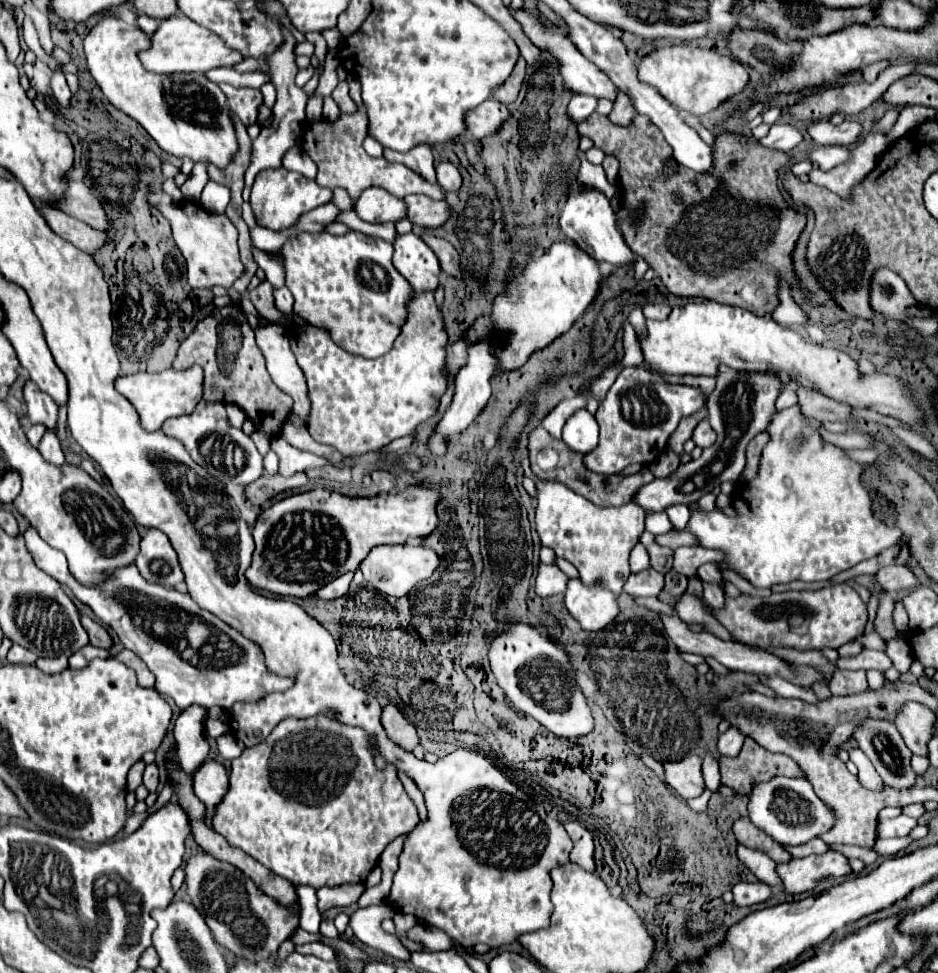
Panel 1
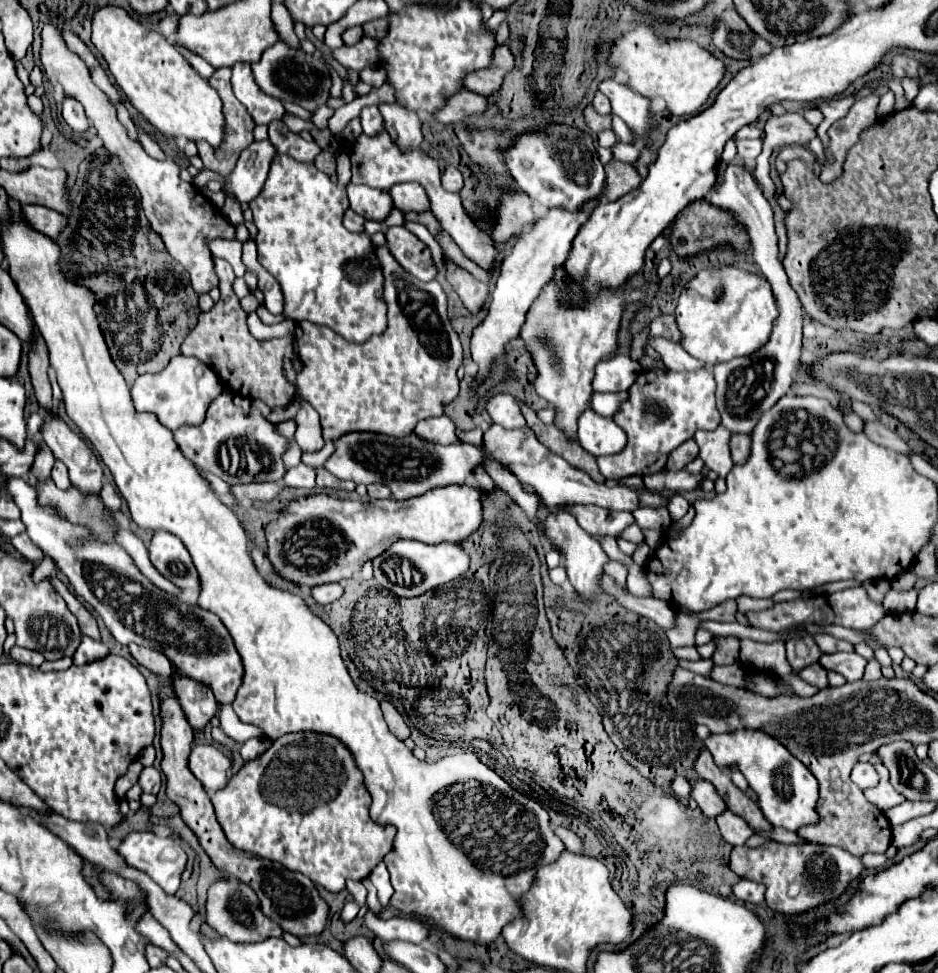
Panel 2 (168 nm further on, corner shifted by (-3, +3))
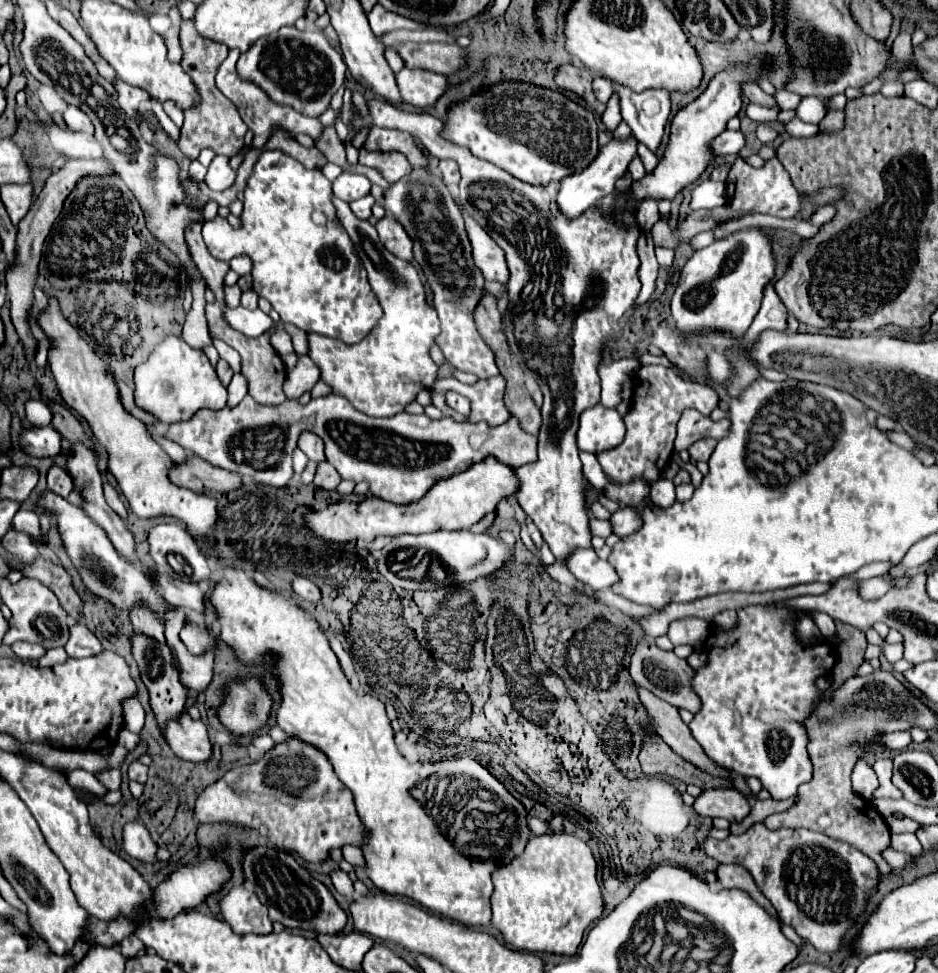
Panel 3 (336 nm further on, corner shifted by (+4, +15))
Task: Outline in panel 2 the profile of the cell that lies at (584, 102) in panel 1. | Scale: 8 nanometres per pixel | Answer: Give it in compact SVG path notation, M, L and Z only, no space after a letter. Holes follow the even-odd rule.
M595 92L595 96L593 96L593 108L599 112L599 114L609 114L611 112L611 106L609 106L609 98L607 96L603 96L601 92Z

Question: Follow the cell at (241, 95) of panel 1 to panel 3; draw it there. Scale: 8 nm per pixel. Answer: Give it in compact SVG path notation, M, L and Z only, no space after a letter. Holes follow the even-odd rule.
M232 48L230 54L228 54L228 58L226 58L226 60L220 64L220 68L218 68L216 86L218 86L218 90L238 108L242 120L244 120L246 126L252 130L252 134L254 134L252 148L262 148L262 146L268 142L268 138L274 134L276 128L282 128L282 130L292 132L292 134L299 134L299 132L301 132L310 135L313 140L318 139L324 130L324 126L322 126L320 120L316 120L316 118L306 118L306 116L294 112L294 110L288 108L288 106L274 104L274 102L266 96L266 92L262 92L256 84L242 82L242 80L238 78L238 74L236 74L236 60L238 60L238 56L240 56L238 48Z

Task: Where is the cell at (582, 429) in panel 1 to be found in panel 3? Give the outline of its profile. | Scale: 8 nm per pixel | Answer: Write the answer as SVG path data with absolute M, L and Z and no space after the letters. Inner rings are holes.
M594 406L582 412L580 428L578 428L578 448L582 452L604 452L610 450L624 440L624 420L616 410L608 410L604 406Z

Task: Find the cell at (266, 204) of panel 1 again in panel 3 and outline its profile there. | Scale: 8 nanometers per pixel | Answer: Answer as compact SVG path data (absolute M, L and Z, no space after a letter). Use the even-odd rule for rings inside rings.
M264 150L254 164L244 188L242 226L232 228L226 218L217 215L207 221L202 230L210 254L218 260L230 262L234 256L248 256L252 260L252 290L266 298L286 324L298 326L304 332L318 332L330 338L340 338L346 344L356 344L366 338L382 318L382 306L372 292L367 272L360 258L354 254L350 236L340 228L336 210L330 202L330 180L320 170L306 170L298 160L280 152Z

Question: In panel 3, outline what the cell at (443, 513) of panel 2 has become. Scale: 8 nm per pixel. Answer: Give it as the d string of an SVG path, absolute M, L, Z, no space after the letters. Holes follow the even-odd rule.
M494 456L472 464L466 472L454 474L446 480L438 480L424 498L412 504L388 504L378 498L366 498L364 502L338 502L328 506L326 510L314 510L306 516L306 524L326 542L372 542L376 536L402 536L402 534L424 534L436 530L466 530L474 526L480 518L494 512L498 502L516 496L518 492L518 476L508 464L502 464Z

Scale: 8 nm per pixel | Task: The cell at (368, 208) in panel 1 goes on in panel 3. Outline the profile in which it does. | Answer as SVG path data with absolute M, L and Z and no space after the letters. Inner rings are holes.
M342 172L334 182L332 182L332 192L344 200L344 202L354 202L370 192L370 180L366 176L358 174L346 174Z

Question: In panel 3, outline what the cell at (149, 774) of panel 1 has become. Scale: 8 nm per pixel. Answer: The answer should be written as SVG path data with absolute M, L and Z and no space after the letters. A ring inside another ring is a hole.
M134 760L134 762L128 766L128 778L144 784L146 778L148 778L148 766L144 766L144 764L140 764L138 760Z

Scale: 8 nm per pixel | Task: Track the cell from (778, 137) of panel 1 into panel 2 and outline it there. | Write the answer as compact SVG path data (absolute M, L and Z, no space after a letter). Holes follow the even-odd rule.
M761 138L757 140L737 140L737 154L743 160L755 160L761 152Z

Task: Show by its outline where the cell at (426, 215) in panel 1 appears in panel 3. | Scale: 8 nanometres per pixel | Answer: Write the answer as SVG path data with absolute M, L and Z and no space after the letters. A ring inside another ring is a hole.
M360 148L358 164L376 168L390 184L398 182L402 176L406 176L412 170L410 162L400 152L370 152L366 148Z

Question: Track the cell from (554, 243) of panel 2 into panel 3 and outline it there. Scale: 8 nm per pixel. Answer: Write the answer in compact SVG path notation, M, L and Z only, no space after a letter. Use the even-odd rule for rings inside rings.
M628 136L624 140L612 138L606 146L600 146L598 156L582 170L576 174L570 174L562 180L562 188L558 194L558 206L566 218L576 218L584 210L588 210L592 204L596 204L602 196L608 196L614 190L614 184L618 178L622 178L628 170L630 160L638 156L638 140L634 136Z

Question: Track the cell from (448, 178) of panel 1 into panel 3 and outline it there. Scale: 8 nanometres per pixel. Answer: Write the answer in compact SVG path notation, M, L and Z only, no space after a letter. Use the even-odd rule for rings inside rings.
M440 160L440 172L442 172L442 178L444 178L444 184L446 186L452 186L452 184L458 184L460 180L460 172L458 172L458 164L454 160Z

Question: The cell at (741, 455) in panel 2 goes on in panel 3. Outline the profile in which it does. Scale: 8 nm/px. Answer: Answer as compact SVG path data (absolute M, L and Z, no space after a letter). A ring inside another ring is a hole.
M686 410L678 422L678 436L676 436L674 450L682 452L682 450L690 448L694 442L698 442L702 436L720 440L728 434L728 428L730 428L728 418L724 418L720 422L712 422L710 418L702 416L700 412Z

